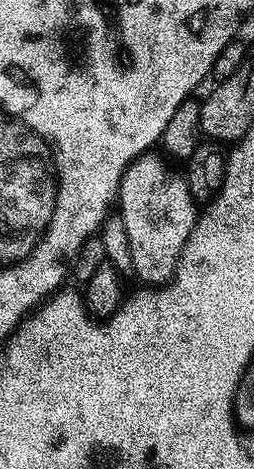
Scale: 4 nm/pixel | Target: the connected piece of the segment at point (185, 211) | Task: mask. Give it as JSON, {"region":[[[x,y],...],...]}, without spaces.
{"region":[[[143,155],[126,170],[122,188],[118,190],[117,208],[128,231],[128,243],[132,246],[133,276],[147,281],[147,286],[162,287],[173,282],[178,270],[178,257],[188,243],[194,222],[200,213],[188,191],[185,180],[170,177],[167,162],[161,156]]]}

